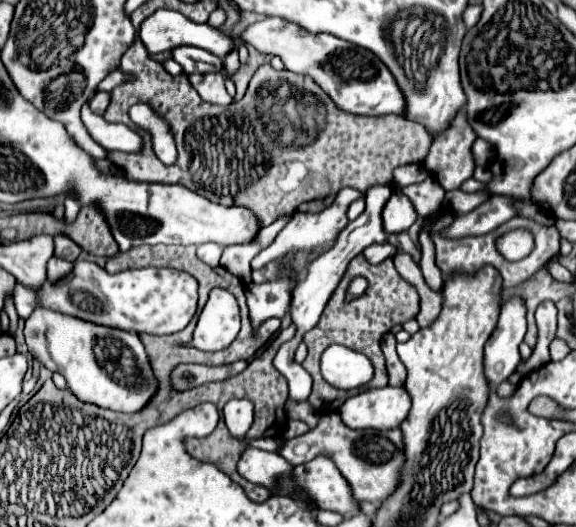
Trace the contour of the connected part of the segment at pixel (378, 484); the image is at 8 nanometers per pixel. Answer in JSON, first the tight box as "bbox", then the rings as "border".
{"bbox":[278,413,404,503],"border":[[[326,413],[326,425],[316,425],[312,431],[300,437],[286,439],[278,449],[278,455],[282,455],[290,465],[312,461],[318,455],[330,457],[342,477],[348,481],[354,499],[370,503],[382,503],[398,487],[404,461],[400,429],[348,429],[338,413]]]}

